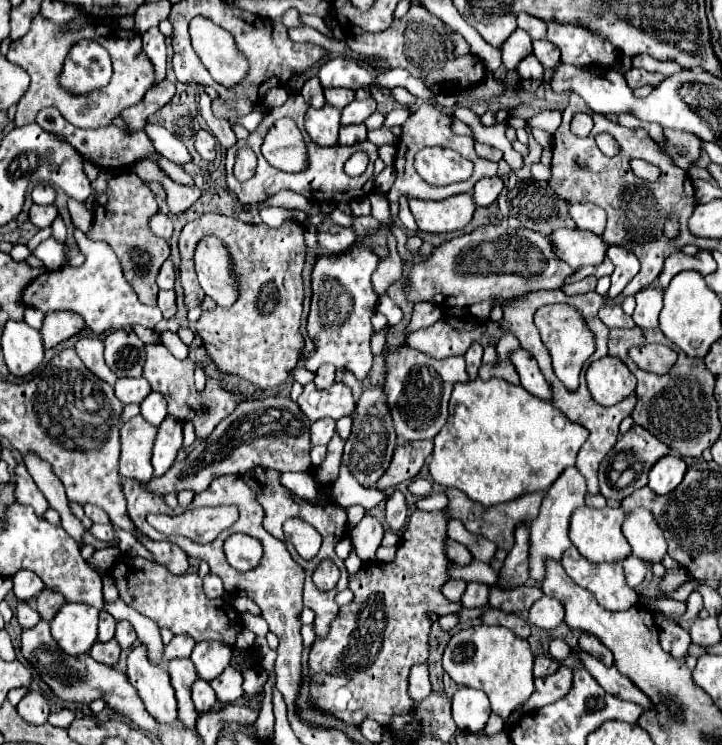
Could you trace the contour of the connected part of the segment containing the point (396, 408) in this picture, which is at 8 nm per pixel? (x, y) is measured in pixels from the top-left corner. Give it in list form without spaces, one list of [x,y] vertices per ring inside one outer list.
[[[391,347],[385,353],[385,359],[389,371],[385,375],[383,385],[399,439],[401,441],[433,439],[439,433],[439,429],[447,423],[447,405],[453,385],[469,379],[465,371],[465,359],[447,357],[439,361],[411,347]]]

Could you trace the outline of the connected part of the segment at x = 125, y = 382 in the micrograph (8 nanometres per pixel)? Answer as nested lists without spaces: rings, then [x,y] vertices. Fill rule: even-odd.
[[[117,379],[115,383],[115,395],[127,405],[127,403],[141,403],[151,393],[151,387],[147,379]]]

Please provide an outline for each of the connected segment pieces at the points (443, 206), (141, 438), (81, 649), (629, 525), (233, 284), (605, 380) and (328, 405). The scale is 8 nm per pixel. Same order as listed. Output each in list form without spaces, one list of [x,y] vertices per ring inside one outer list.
[[[459,193],[441,201],[409,199],[409,209],[415,223],[425,233],[447,233],[463,229],[475,211],[475,201],[469,193]]]
[[[141,415],[129,419],[121,427],[121,459],[119,475],[149,483],[153,477],[151,449],[157,435],[157,427],[147,423]]]
[[[65,603],[51,619],[51,635],[67,655],[81,655],[97,641],[99,611],[85,603]]]
[[[633,509],[623,521],[623,535],[633,547],[633,555],[647,563],[657,563],[667,553],[667,541],[657,519],[647,509]]]
[[[203,239],[195,249],[195,271],[199,283],[217,305],[231,307],[237,297],[237,281],[225,245],[217,239]]]
[[[603,357],[589,365],[587,385],[601,407],[611,407],[635,391],[635,375],[617,357]]]
[[[341,381],[333,383],[325,391],[319,391],[313,383],[307,383],[303,387],[303,393],[297,403],[311,421],[317,421],[323,417],[341,419],[355,411],[355,401],[353,401],[351,389]]]

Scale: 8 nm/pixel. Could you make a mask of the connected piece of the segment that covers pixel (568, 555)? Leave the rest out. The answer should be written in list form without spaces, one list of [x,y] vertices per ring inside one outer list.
[[[569,547],[561,559],[567,575],[581,587],[589,587],[591,593],[597,593],[597,601],[605,609],[619,611],[629,609],[637,603],[637,593],[629,589],[621,561],[615,563],[589,563],[577,547]]]

